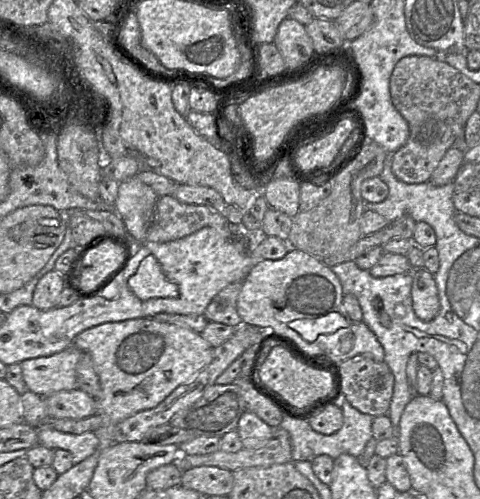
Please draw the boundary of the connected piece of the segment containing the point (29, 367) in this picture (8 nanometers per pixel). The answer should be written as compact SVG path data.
M71 345L50 356L24 360L20 366L27 389L39 396L79 389L77 364L82 353Z

